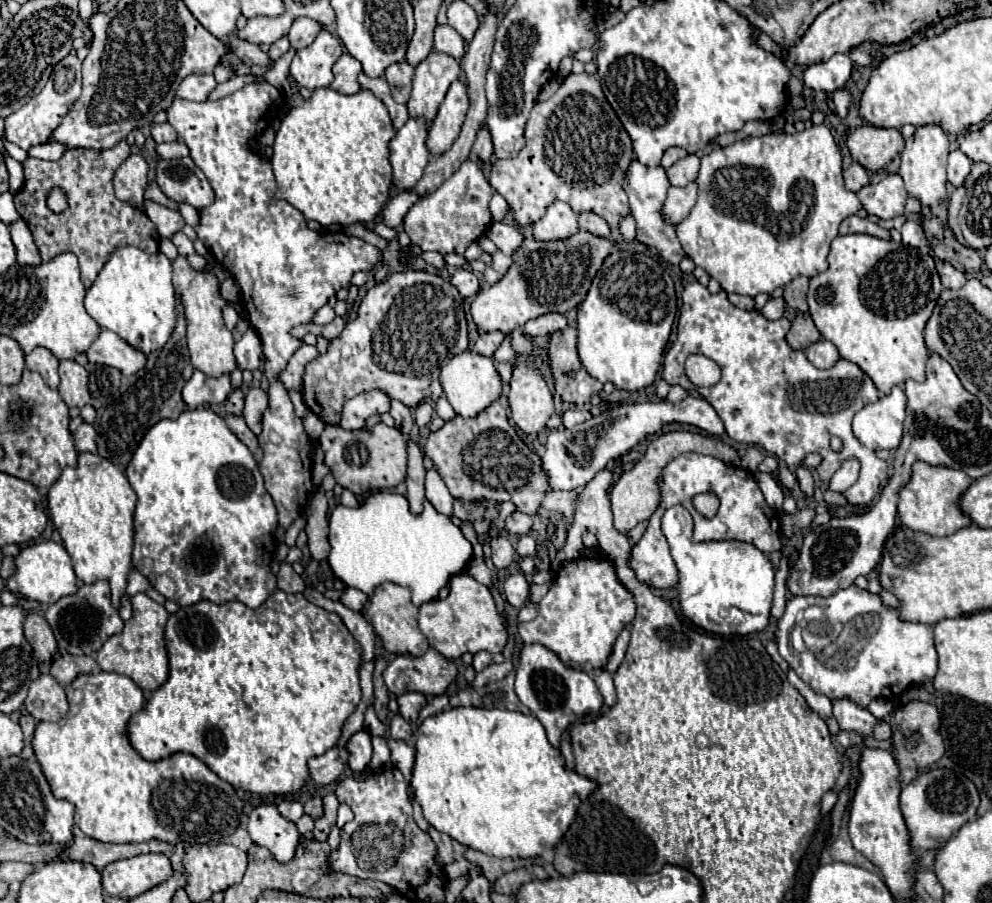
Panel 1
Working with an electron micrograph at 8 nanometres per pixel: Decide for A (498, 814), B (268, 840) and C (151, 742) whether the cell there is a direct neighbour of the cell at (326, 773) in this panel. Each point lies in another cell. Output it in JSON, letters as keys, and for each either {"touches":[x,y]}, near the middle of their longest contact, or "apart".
{"A":"apart","B":"apart","C":{"touches":[314,757]}}

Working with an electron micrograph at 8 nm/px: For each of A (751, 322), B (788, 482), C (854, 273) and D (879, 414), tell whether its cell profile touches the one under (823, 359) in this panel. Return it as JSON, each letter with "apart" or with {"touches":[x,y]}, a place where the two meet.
{"A":{"touches":[815,365]},"B":"apart","C":{"touches":[833,345]},"D":"apart"}

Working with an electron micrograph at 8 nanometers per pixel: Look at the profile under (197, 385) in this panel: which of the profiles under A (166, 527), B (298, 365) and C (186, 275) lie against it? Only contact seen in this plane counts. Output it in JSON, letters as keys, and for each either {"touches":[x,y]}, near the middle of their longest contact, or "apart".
{"A":{"touches":[195,408]},"B":"apart","C":{"touches":[210,375]}}

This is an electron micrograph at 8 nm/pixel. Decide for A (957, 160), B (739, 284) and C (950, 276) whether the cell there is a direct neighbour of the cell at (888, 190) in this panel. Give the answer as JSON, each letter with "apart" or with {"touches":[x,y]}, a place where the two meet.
{"A":"apart","B":{"touches":[859,199]},"C":"apart"}

